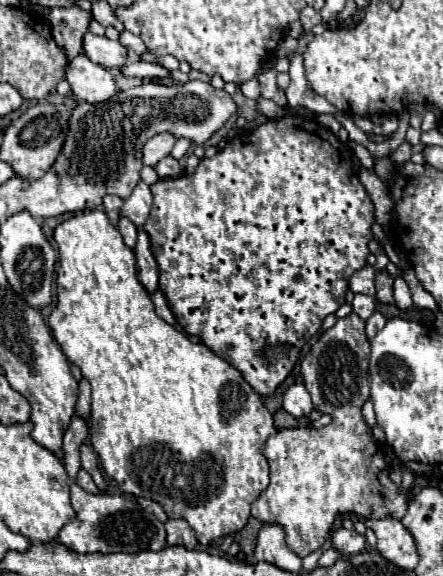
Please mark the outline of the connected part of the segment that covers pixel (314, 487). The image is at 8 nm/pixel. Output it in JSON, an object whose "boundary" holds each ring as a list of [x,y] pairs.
{"boundary":[[[355,313],[345,319],[337,319],[337,323],[319,337],[319,341],[301,361],[301,375],[307,391],[311,393],[313,407],[329,415],[331,423],[325,429],[281,429],[273,433],[263,447],[263,455],[269,463],[271,483],[251,505],[251,515],[263,523],[279,523],[285,529],[289,549],[295,551],[301,559],[323,547],[339,513],[355,513],[365,519],[401,519],[409,505],[409,495],[401,493],[401,485],[391,481],[389,463],[385,461],[385,455],[379,453],[379,447],[371,435],[371,427],[363,421],[361,415],[361,407],[369,399],[369,353],[371,347],[365,337],[365,321],[361,321]]]}

